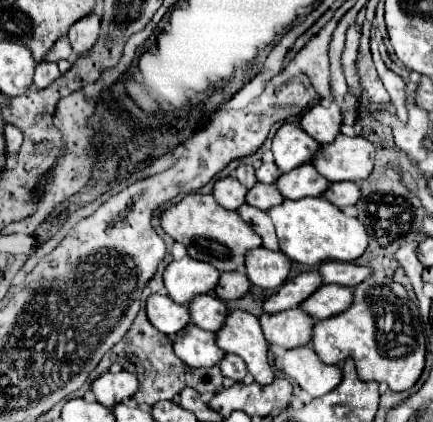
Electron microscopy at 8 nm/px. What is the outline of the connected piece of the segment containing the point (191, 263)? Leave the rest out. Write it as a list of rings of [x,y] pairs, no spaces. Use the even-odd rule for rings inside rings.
[[[191,257],[171,261],[163,273],[167,295],[181,305],[189,303],[195,295],[209,293],[217,281],[219,271],[215,267],[209,267],[209,263],[201,263]]]

